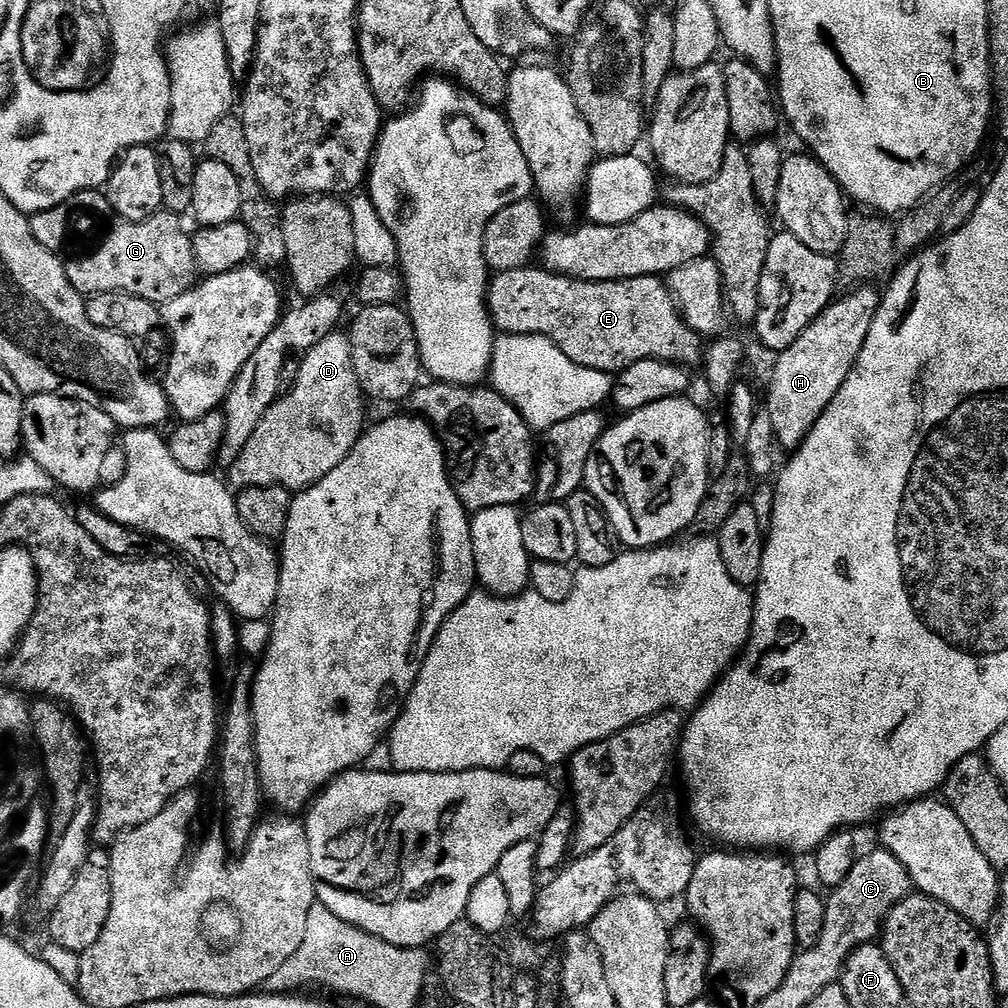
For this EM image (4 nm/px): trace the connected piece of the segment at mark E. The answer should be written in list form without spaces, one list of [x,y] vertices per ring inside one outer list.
[[[543,266],[532,267],[497,272],[491,277],[488,285],[488,313],[492,315],[493,325],[501,333],[545,336],[552,339],[562,353],[578,366],[609,374],[619,374],[639,360],[663,360],[681,366],[701,363],[706,351],[702,337],[684,321],[672,291],[660,276],[620,281],[582,281],[551,272]]]

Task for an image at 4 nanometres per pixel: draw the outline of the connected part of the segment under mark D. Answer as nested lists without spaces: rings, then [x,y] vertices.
[[[340,330],[330,333],[309,352],[303,353],[301,370],[293,388],[285,391],[272,403],[270,410],[266,410],[266,418],[258,422],[258,430],[254,430],[250,442],[246,442],[246,450],[242,450],[242,454],[238,454],[231,468],[227,469],[226,476],[233,489],[278,486],[295,494],[326,478],[326,474],[330,474],[334,466],[338,466],[346,459],[352,447],[364,435],[366,400],[360,391],[360,383],[354,370],[351,339],[342,333]]]

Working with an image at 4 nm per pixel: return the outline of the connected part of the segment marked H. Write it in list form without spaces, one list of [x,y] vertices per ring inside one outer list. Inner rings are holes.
[[[856,286],[848,291],[852,292],[846,293],[841,300],[840,297],[833,299],[823,314],[814,318],[814,322],[810,322],[810,326],[802,330],[802,334],[789,348],[775,357],[776,365],[772,368],[772,381],[768,384],[766,410],[770,414],[770,422],[774,422],[776,443],[781,449],[795,450],[800,447],[806,434],[810,434],[814,422],[822,418],[826,406],[834,402],[834,394],[842,390],[842,382],[846,382],[850,370],[856,364],[858,354],[866,342],[866,334],[870,334],[870,326],[880,309],[881,293],[872,286]]]

